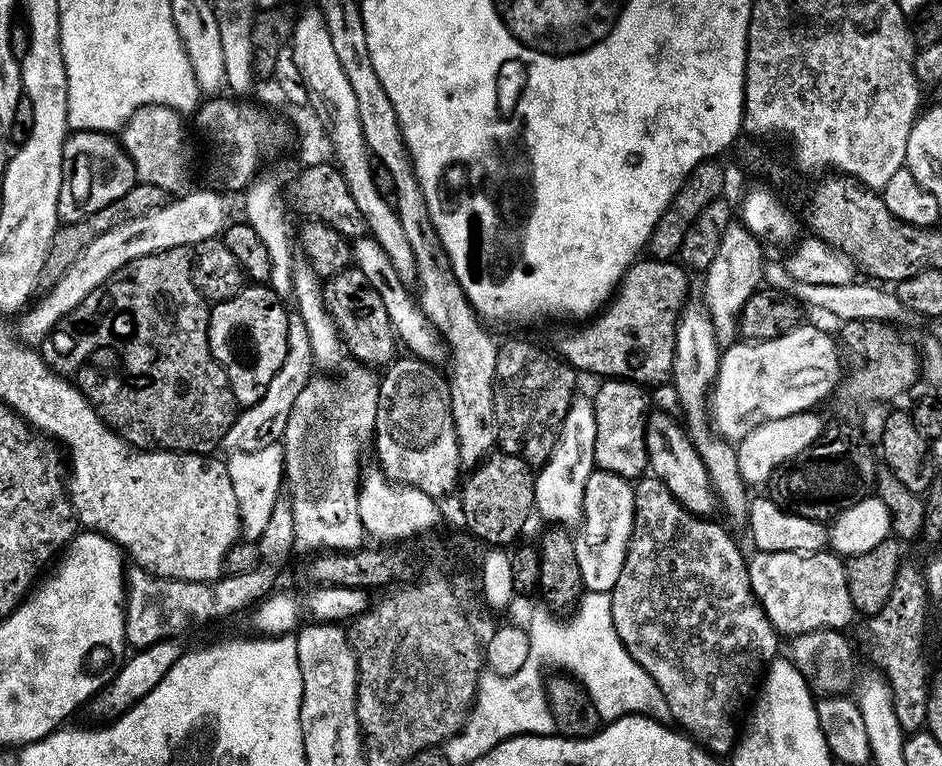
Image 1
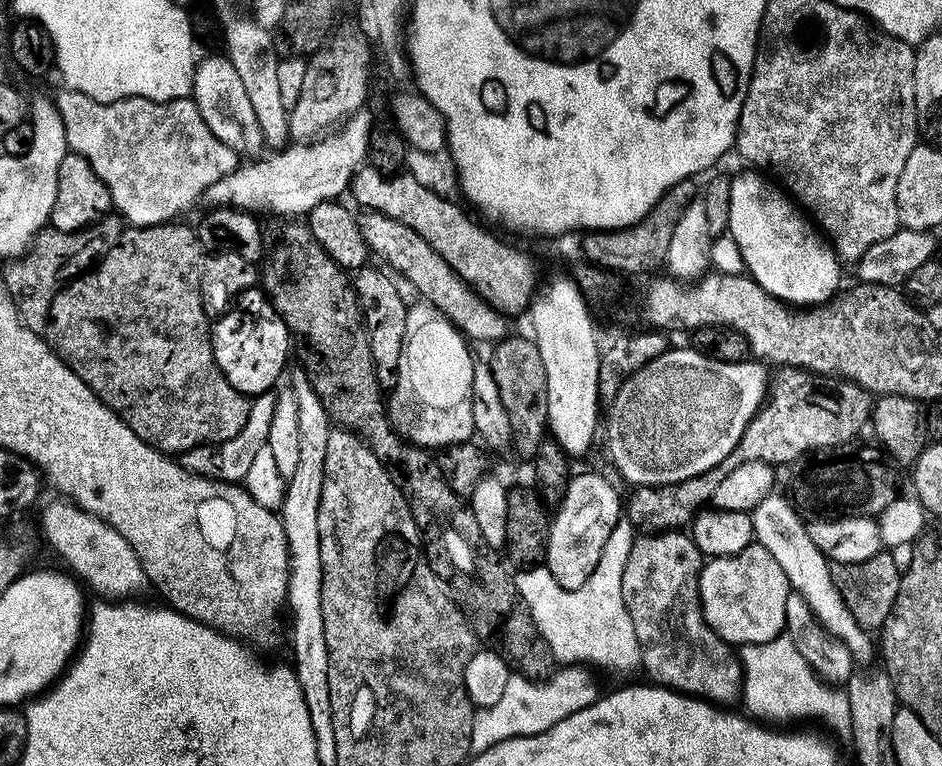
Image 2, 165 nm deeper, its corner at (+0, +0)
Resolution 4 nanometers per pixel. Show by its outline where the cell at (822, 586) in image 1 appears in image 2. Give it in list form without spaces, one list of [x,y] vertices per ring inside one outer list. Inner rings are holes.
[[[753,542],[737,556],[714,556],[700,571],[700,602],[704,620],[729,646],[770,642],[785,631],[788,576],[778,562]]]

